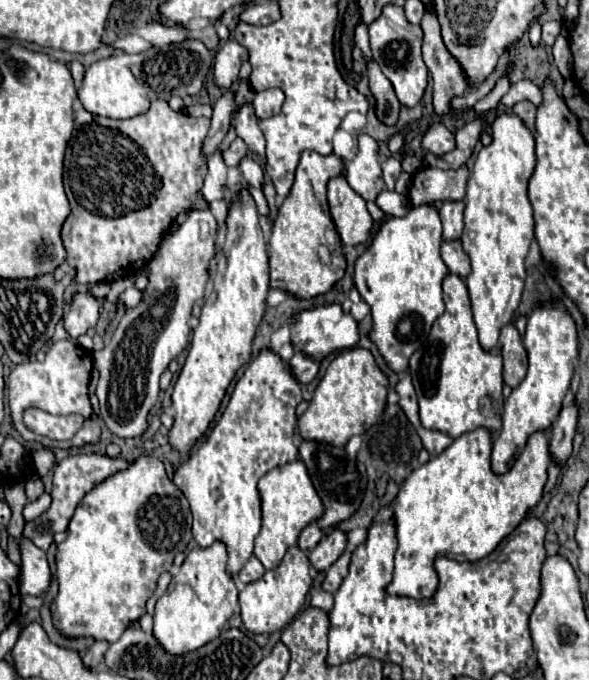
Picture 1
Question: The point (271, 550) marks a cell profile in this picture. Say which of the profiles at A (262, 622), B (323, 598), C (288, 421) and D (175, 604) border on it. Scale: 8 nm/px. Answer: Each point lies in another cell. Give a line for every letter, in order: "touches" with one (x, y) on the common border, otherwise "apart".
A: touches (282, 558)
B: apart
C: touches (260, 499)
D: apart

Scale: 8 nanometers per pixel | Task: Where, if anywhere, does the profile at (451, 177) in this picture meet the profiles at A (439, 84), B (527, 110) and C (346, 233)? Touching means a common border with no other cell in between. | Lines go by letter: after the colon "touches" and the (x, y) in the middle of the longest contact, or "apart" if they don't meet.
A: apart
B: apart
C: apart

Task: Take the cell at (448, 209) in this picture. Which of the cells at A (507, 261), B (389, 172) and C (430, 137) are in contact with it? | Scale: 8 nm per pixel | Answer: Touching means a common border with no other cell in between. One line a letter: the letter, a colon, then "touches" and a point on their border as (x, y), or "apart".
A: touches (463, 218)
B: apart
C: apart

